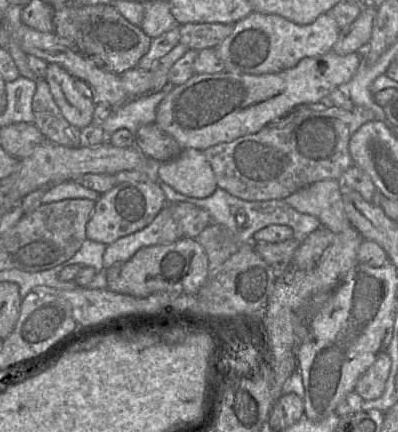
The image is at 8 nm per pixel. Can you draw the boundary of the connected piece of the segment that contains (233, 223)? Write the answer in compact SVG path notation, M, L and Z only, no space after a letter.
M159 182L159 186L166 196L167 203L186 202L206 210L211 222L226 228L241 245L250 245L254 233L269 225L286 225L294 231L296 238L303 238L322 226L316 217L296 211L282 199L246 201L230 195L219 187L211 196L199 199L182 195L163 182Z

